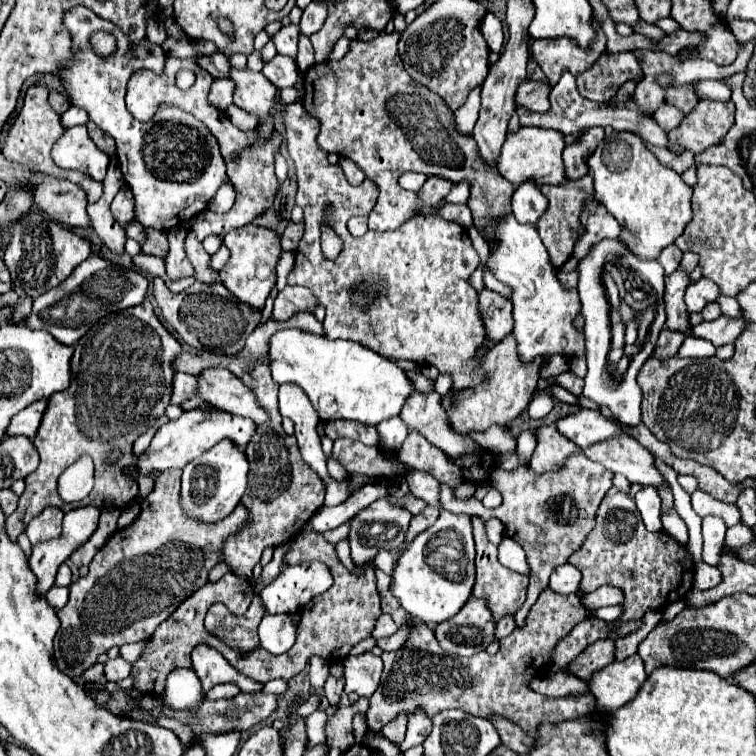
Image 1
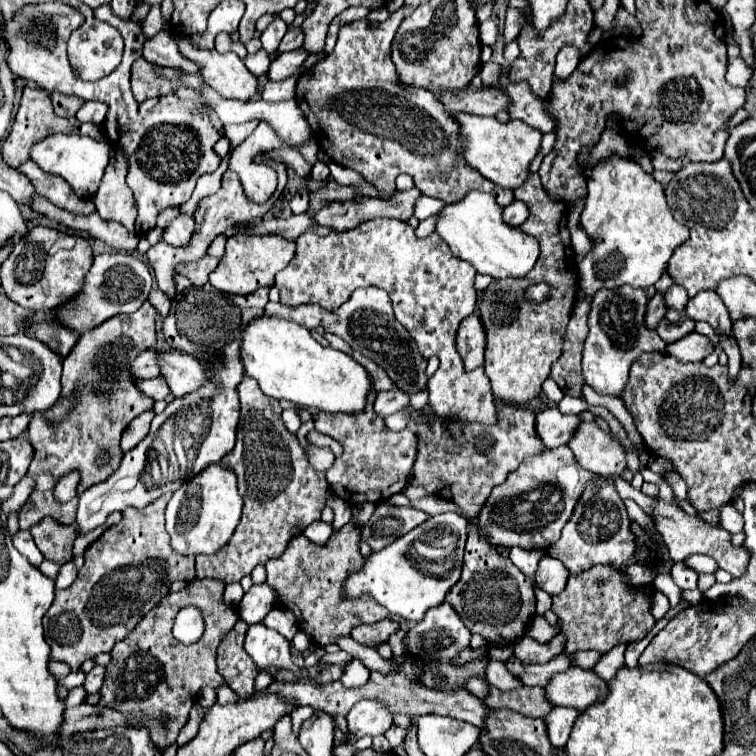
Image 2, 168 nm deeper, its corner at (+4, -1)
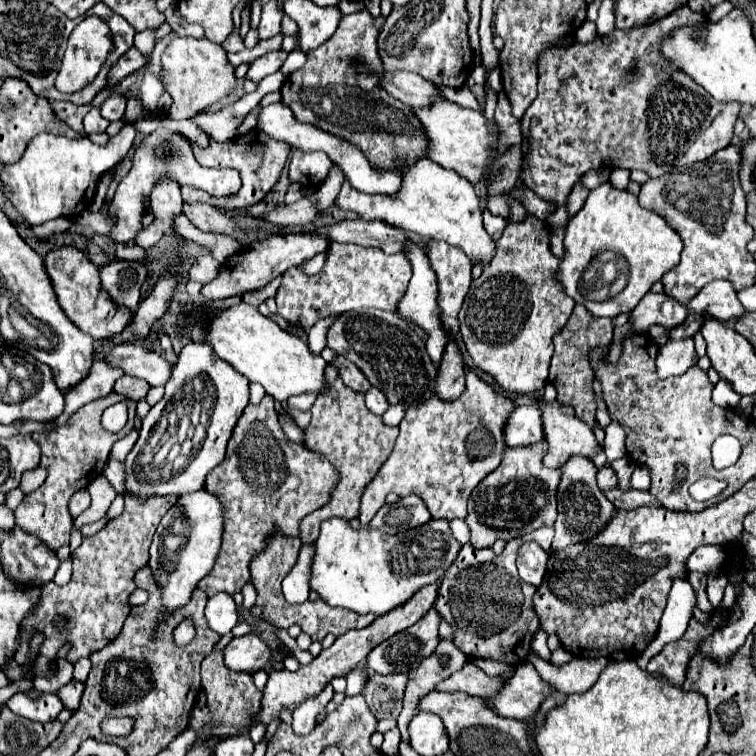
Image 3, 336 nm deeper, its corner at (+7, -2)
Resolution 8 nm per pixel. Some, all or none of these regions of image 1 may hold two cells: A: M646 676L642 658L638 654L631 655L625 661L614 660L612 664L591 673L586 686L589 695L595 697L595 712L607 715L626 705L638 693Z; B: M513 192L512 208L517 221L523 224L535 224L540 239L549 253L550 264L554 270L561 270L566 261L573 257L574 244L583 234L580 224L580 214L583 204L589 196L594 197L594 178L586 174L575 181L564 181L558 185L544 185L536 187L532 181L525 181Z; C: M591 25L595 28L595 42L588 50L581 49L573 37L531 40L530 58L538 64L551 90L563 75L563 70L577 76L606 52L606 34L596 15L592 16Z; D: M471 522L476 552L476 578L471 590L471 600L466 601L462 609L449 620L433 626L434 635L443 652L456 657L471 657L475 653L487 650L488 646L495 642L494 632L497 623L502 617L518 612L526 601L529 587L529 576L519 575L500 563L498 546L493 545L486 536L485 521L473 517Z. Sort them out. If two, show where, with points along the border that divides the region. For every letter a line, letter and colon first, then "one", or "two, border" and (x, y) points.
A: one
B: two, border (540, 188), (539, 191), (546, 199), (547, 204), (545, 210), (537, 218), (536, 224)
C: one
D: two, border (471, 597), (481, 598), (485, 601), (496, 623)

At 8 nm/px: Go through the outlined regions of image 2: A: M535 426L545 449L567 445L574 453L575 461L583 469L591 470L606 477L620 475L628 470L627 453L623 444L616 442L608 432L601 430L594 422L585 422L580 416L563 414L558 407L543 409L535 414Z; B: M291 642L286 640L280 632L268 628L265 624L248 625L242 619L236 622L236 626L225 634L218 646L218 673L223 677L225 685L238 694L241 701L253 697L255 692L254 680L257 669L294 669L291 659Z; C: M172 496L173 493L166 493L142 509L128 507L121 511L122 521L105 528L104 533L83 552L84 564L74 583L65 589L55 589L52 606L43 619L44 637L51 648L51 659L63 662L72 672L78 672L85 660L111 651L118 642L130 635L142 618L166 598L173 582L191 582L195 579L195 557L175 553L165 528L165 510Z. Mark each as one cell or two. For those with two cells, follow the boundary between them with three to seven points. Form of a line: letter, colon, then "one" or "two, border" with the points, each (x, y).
A: two, border (583, 421), (573, 433), (567, 444)
B: two, border (249, 625), (245, 632), (243, 645), (250, 659), (258, 667)
C: one

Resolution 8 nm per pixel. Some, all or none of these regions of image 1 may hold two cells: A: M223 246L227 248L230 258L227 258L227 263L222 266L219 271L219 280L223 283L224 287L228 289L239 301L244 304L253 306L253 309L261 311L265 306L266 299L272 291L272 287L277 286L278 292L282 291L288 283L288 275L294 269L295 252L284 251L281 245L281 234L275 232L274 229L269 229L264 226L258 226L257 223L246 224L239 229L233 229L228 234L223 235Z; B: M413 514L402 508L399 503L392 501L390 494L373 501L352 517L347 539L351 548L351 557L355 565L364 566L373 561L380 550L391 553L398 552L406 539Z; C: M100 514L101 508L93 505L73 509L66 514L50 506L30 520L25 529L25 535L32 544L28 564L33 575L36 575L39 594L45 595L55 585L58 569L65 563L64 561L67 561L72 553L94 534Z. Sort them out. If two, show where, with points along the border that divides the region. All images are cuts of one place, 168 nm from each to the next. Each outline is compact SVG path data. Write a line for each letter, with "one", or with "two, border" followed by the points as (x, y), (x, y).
A: two, border (283, 249), (275, 264), (276, 285)
B: one
C: two, border (65, 514), (62, 518), (61, 532), (56, 538), (41, 540), (32, 545)

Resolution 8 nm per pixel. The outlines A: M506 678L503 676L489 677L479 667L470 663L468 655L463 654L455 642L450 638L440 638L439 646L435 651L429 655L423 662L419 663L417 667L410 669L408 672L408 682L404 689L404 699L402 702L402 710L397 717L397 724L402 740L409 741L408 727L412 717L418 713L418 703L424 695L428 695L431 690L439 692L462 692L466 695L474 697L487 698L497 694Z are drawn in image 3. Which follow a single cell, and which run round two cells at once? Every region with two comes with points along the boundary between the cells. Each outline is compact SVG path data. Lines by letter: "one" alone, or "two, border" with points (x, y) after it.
A: two, border (469, 661), (454, 673), (441, 680), (434, 687), (435, 689)

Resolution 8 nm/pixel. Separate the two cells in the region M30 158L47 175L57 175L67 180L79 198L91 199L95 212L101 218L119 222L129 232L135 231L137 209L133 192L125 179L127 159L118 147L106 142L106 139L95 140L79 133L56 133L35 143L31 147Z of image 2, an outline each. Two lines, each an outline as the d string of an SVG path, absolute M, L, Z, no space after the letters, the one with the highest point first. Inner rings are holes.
M56 133L35 143L31 147L30 158L47 175L57 175L67 180L79 198L92 199L108 167L110 153L111 143L106 142L106 139L95 140L79 133Z
M111 145L110 160L105 170L104 177L100 181L98 191L92 197L95 204L95 212L101 218L108 221L119 222L128 229L129 232L135 231L135 222L137 218L137 209L133 192L130 191L128 183L126 183L127 159L118 147Z

